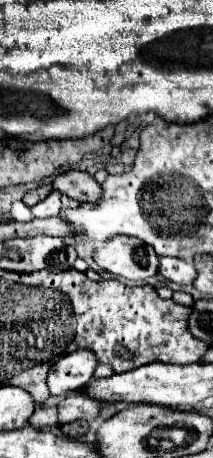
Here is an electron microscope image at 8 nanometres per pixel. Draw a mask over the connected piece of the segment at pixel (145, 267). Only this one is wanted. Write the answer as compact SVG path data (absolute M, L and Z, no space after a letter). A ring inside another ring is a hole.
M123 235L95 249L93 259L103 271L109 271L117 277L125 277L127 281L135 283L155 277L159 265L159 257L149 245L137 241L135 237Z

